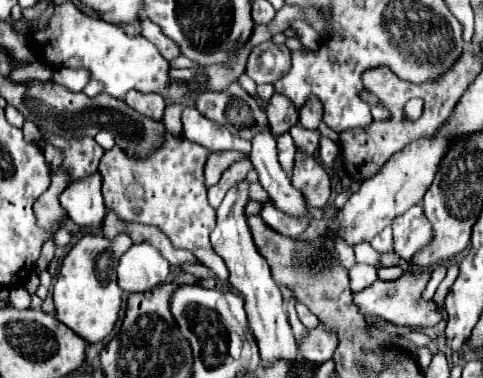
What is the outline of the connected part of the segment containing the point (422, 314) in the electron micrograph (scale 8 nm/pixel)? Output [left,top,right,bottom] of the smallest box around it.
[354,271,442,329]

